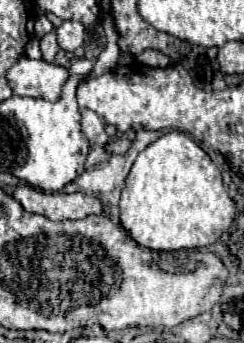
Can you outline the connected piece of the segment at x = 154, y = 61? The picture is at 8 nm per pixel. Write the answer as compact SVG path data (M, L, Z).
M152 48L144 50L142 54L138 54L136 60L138 60L140 64L150 66L150 68L164 68L164 66L170 64L170 58L168 58L166 54L162 54L162 52L158 52L158 50L152 50Z

